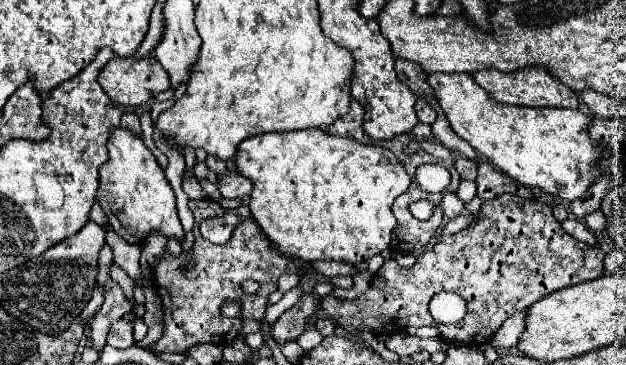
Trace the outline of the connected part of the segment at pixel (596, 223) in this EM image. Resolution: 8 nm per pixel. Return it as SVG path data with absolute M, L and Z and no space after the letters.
M600 209L594 211L594 213L590 213L590 215L586 215L584 221L586 221L586 225L588 225L590 231L602 231L604 229L604 215L602 215Z

